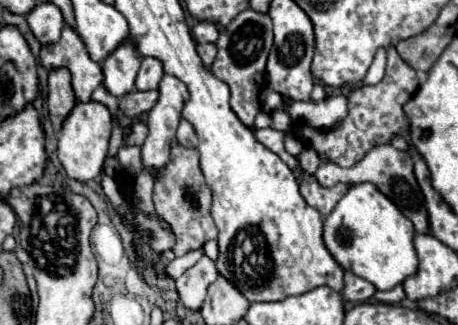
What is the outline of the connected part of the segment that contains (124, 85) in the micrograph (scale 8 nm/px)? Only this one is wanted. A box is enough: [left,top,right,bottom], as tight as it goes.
[102,39,142,97]

